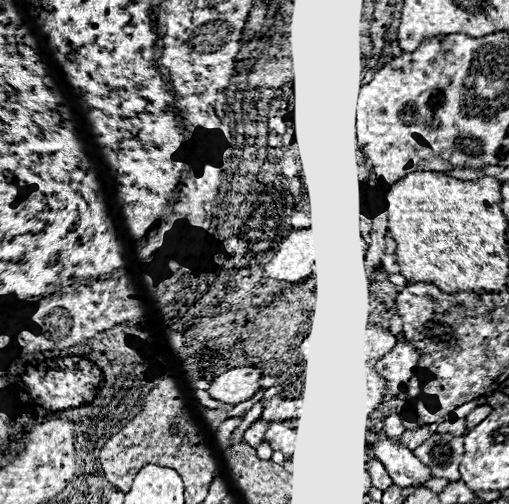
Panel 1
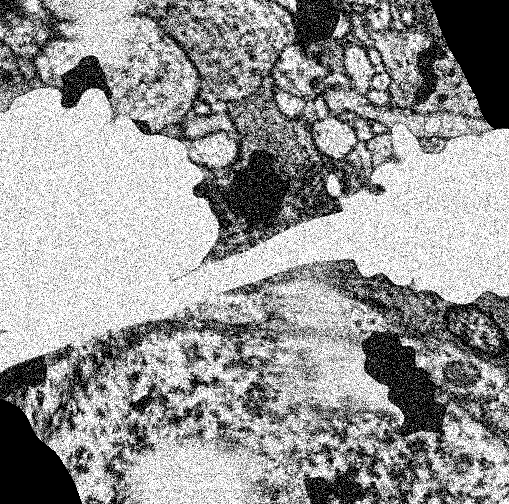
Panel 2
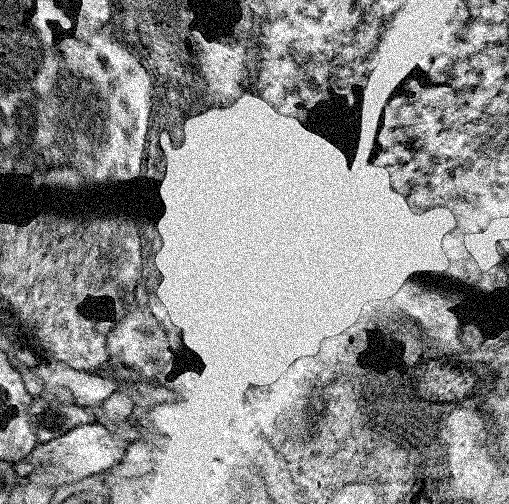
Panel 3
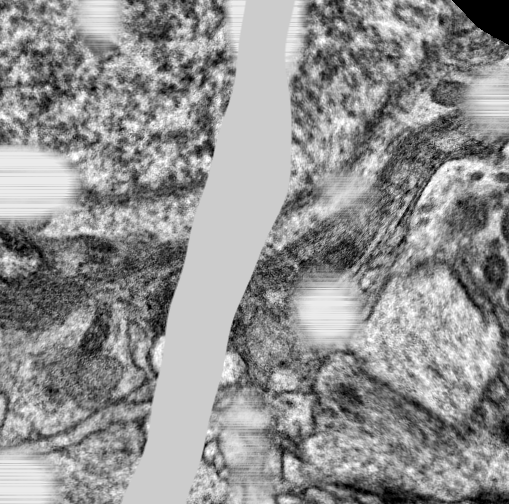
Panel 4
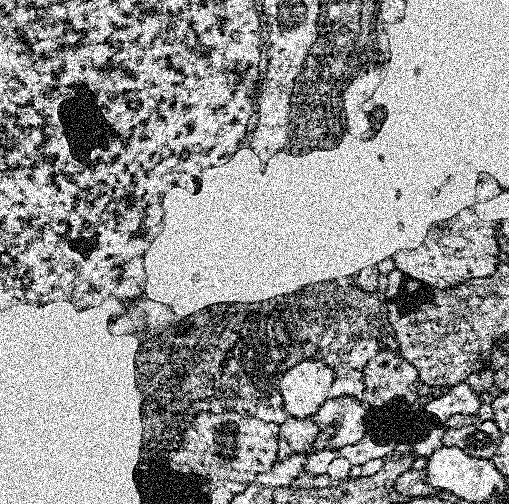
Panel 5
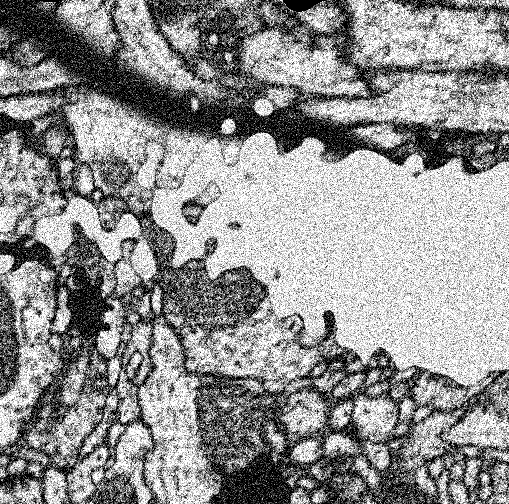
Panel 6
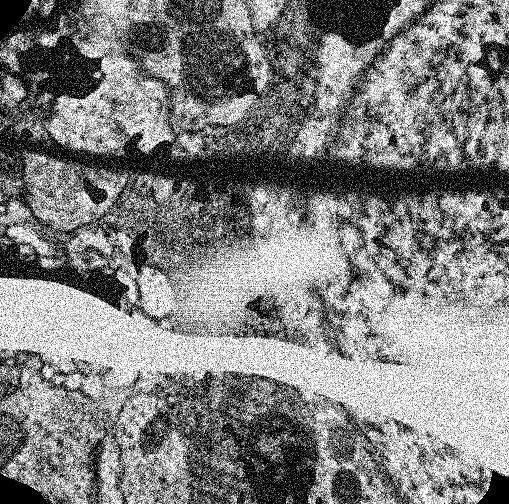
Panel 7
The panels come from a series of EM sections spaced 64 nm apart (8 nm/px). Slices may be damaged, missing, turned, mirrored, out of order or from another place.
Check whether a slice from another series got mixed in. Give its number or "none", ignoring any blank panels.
6

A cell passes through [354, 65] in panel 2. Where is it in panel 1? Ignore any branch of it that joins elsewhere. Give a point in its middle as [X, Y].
[286, 440]

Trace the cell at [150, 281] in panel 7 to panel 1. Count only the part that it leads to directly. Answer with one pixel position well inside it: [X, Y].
[235, 387]

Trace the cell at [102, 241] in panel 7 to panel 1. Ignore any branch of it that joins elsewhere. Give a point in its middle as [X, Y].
[398, 367]

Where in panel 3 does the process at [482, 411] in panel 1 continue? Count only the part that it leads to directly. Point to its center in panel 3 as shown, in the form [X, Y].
[33, 385]

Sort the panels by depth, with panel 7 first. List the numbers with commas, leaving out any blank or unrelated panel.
7, 5, 2, 3, 4, 1

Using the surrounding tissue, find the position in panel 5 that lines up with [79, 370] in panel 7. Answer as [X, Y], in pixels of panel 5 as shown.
[344, 456]

